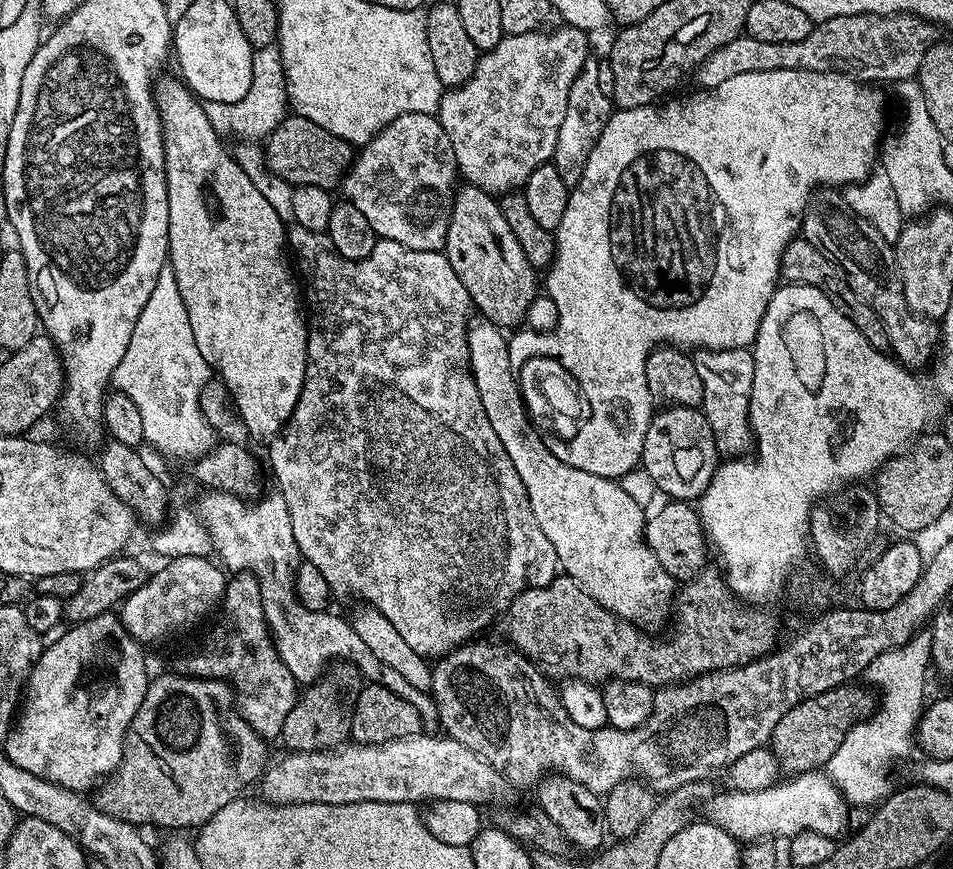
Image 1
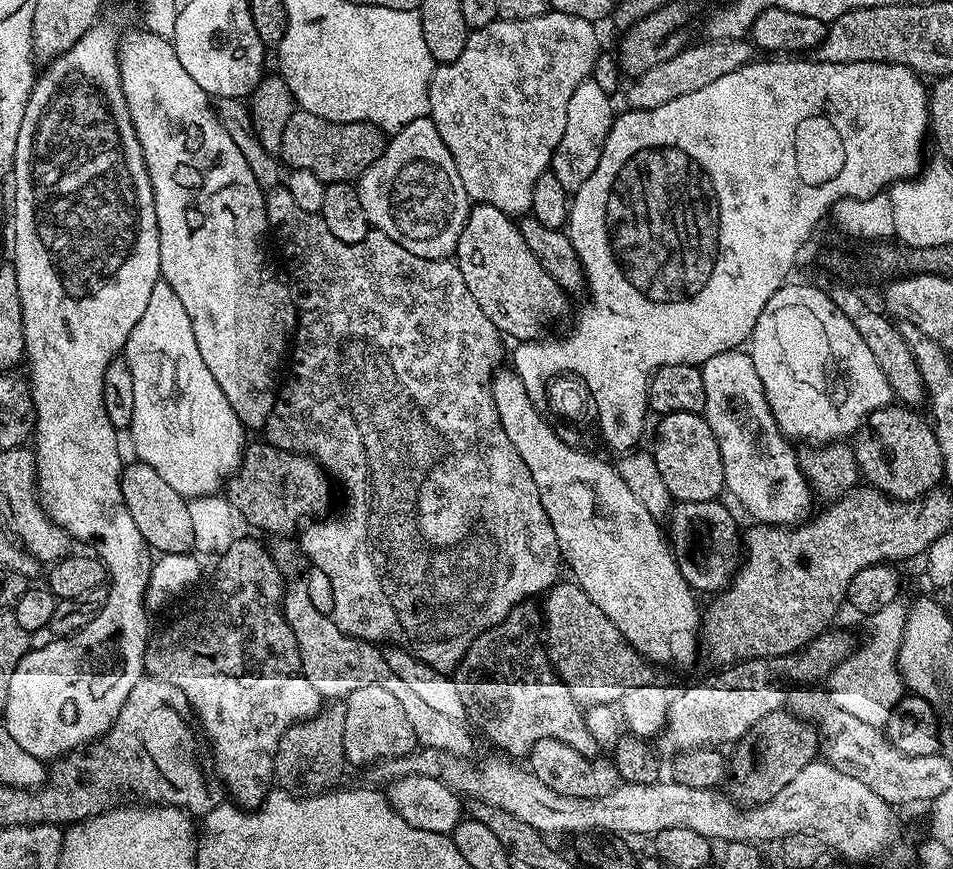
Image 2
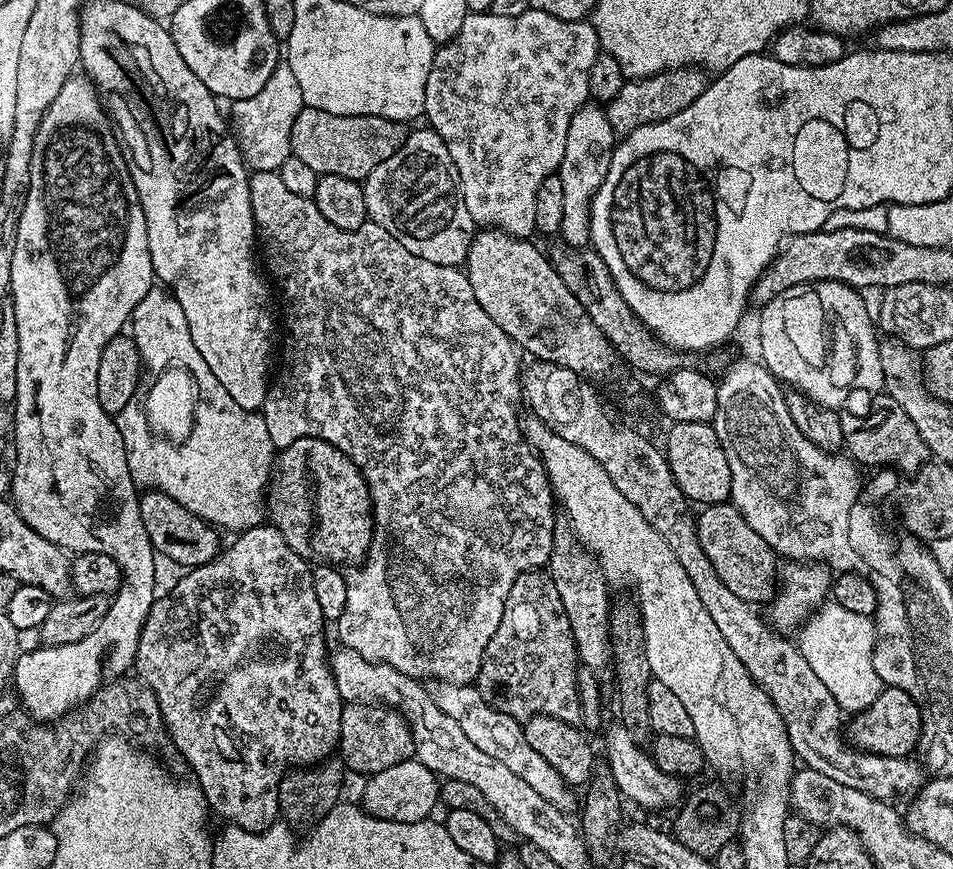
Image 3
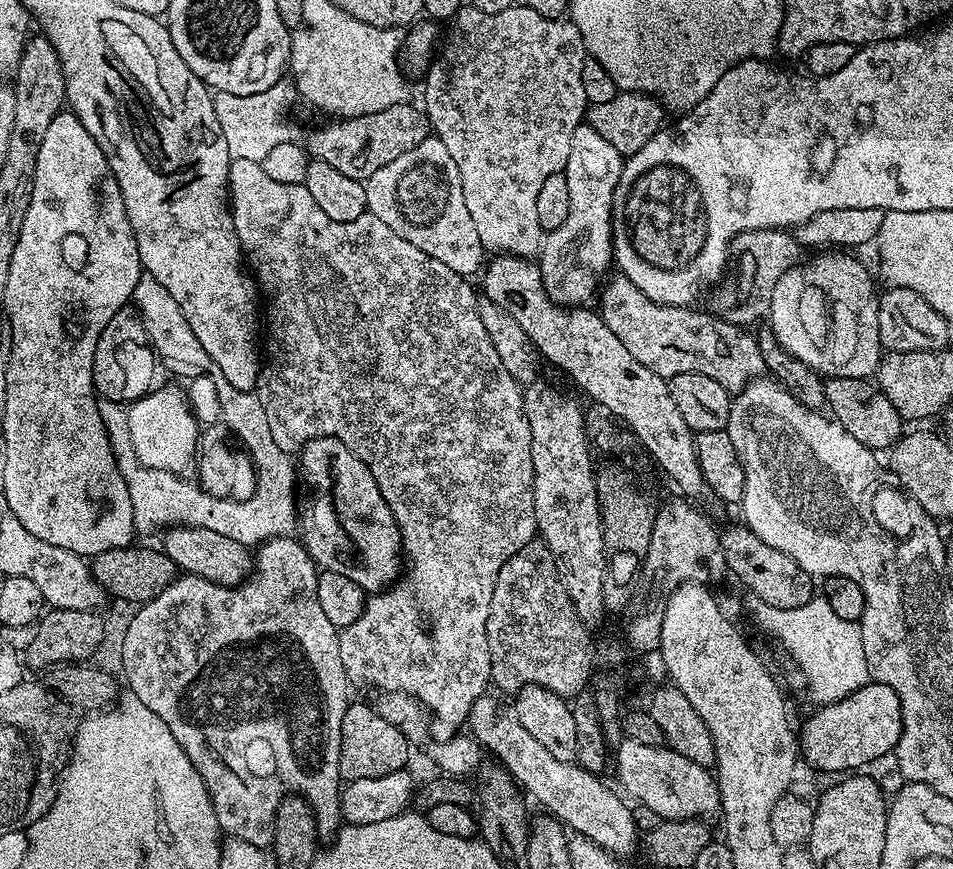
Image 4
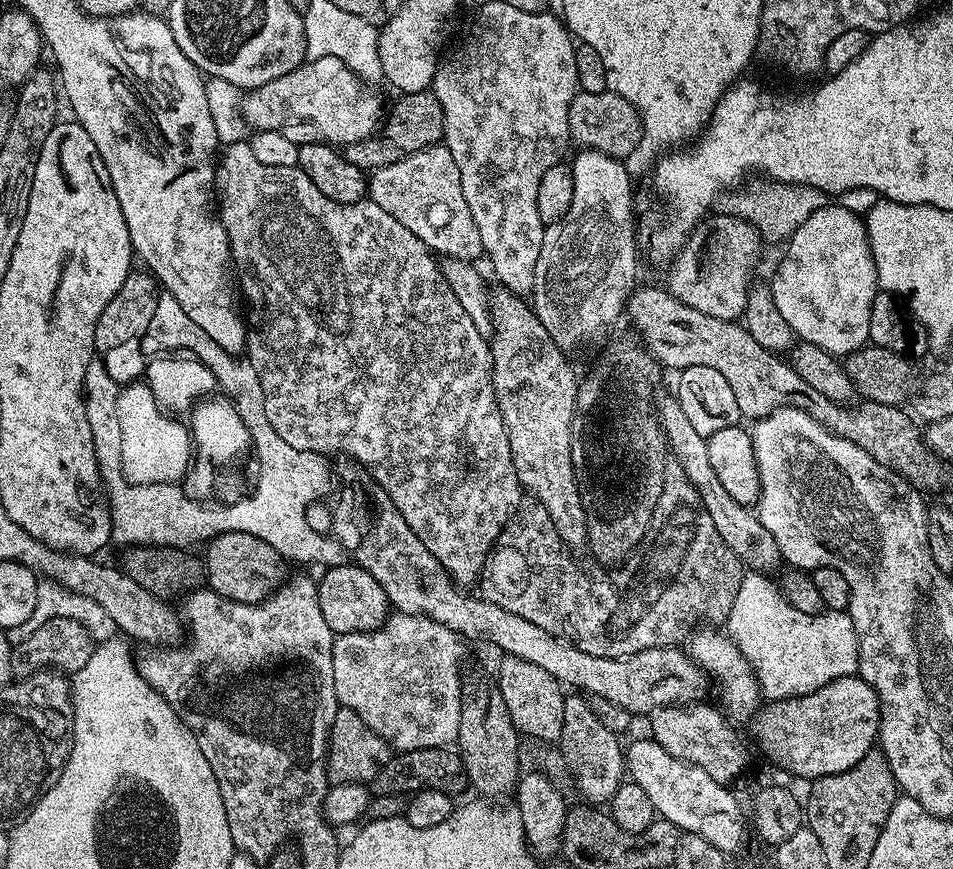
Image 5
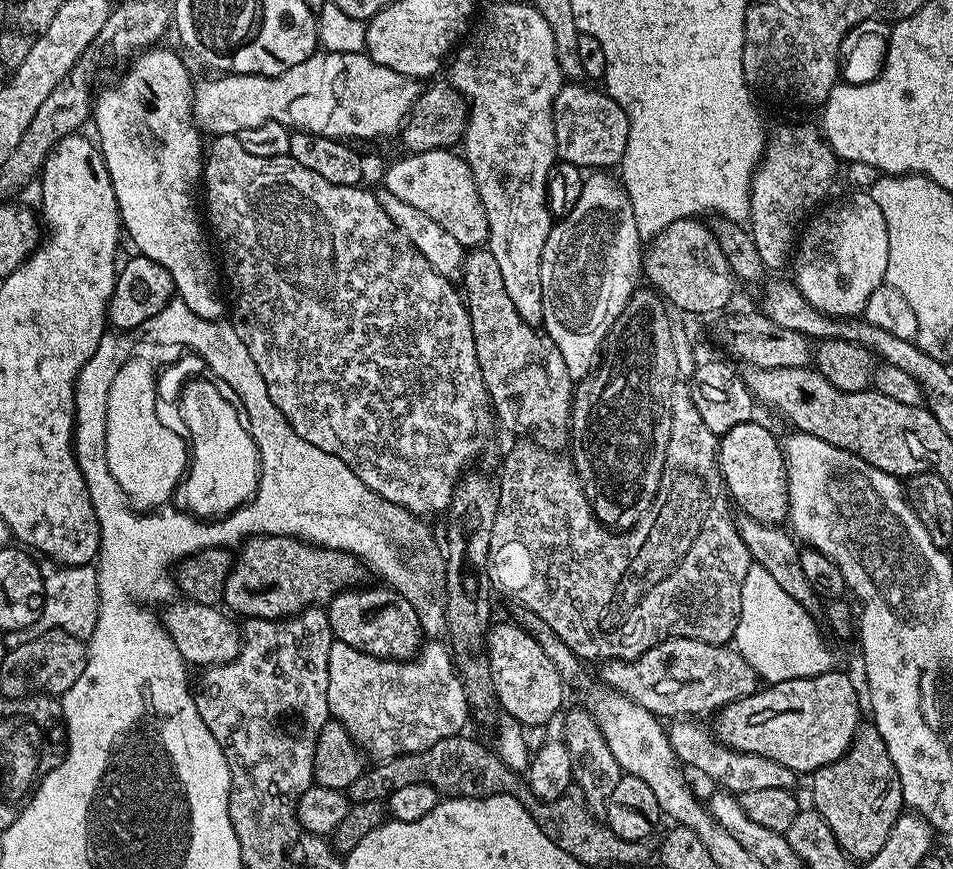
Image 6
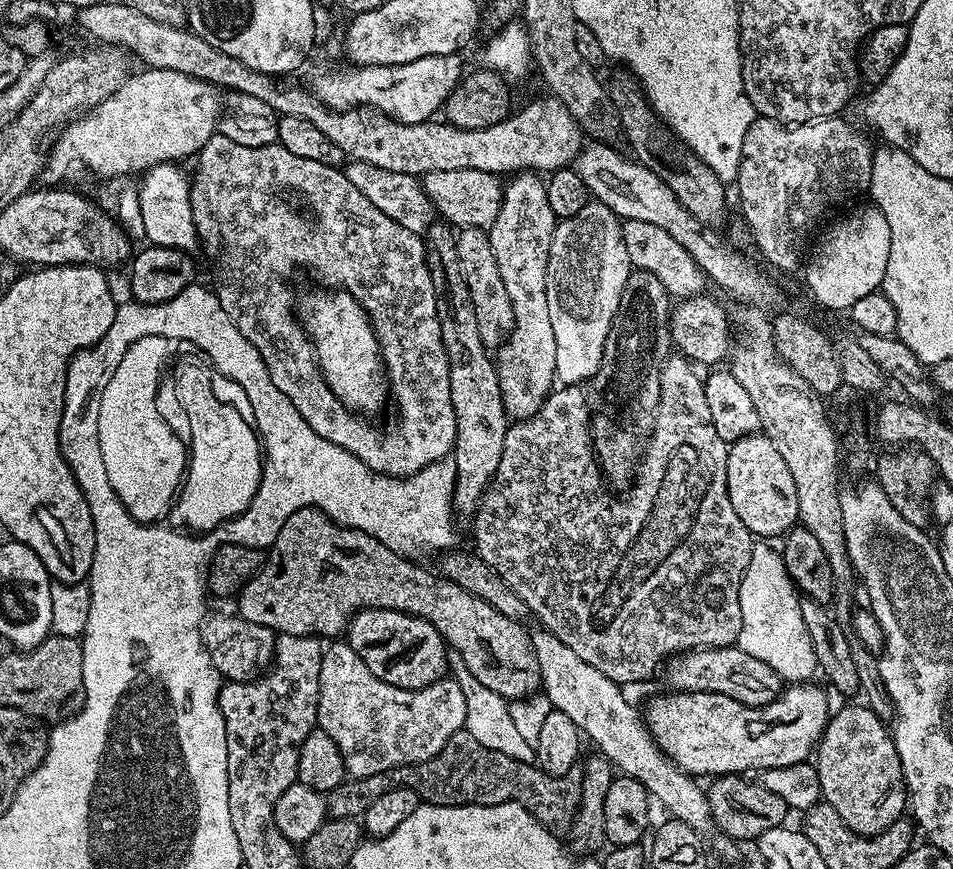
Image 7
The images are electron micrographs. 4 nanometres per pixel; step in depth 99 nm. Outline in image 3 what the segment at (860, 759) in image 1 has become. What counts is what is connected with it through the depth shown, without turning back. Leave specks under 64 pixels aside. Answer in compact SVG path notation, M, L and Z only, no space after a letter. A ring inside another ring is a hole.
M825 602L803 623L799 629L798 647L800 653L810 662L810 670L826 682L826 690L834 694L838 706L845 713L855 714L878 698L885 688L874 670L874 642L876 622L866 614L854 614L835 602Z

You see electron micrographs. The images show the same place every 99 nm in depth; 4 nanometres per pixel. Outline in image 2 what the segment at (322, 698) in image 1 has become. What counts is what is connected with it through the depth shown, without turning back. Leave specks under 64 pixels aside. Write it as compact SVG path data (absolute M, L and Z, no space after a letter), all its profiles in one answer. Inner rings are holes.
M328 702L309 720L298 722L282 734L276 760L272 763L274 780L283 791L293 796L320 796L331 792L344 776L346 761L342 737L346 731L346 706L343 702Z

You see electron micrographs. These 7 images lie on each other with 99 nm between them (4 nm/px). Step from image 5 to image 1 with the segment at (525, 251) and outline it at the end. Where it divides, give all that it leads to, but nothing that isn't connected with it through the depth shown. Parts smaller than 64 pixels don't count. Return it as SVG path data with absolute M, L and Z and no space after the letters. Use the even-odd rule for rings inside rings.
M567 26L530 34L506 34L494 50L477 59L474 74L466 83L445 91L440 98L438 119L450 138L450 146L454 146L459 175L469 185L491 194L515 192L523 189L526 178L530 178L538 166L551 161L558 130L562 130L562 118L566 118L570 86L574 86L574 78L578 78L584 63L590 59L588 40L589 33Z

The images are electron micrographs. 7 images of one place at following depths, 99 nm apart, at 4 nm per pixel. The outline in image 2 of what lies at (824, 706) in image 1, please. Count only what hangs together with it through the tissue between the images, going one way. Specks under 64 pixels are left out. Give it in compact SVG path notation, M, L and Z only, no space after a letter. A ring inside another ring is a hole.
M781 710L766 714L766 718L754 725L751 732L735 741L732 750L730 795L737 805L755 808L757 804L770 802L774 794L779 794L805 766L810 766L817 759L820 735L811 724L793 716L791 711Z

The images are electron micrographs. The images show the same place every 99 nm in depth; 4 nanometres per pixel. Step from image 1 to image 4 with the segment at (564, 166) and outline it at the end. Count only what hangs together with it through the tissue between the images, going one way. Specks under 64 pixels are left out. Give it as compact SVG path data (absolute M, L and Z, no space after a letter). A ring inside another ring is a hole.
M581 122L574 130L570 158L566 158L563 170L566 186L570 186L570 214L566 214L566 222L558 230L545 235L538 257L542 286L556 304L591 305L602 281L609 275L608 267L613 267L612 206L624 161L625 157L587 122Z

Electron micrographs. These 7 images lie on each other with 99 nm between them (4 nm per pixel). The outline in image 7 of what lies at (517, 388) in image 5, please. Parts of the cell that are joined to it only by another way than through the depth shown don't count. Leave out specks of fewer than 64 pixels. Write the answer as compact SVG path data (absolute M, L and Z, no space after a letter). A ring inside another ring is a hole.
M461 228L456 232L458 266L462 266L462 278L466 278L466 290L470 290L470 302L474 302L474 318L478 318L478 334L490 350L499 349L509 332L512 331L514 310L506 282L498 270L498 258L494 258L494 246L488 232L483 228Z

